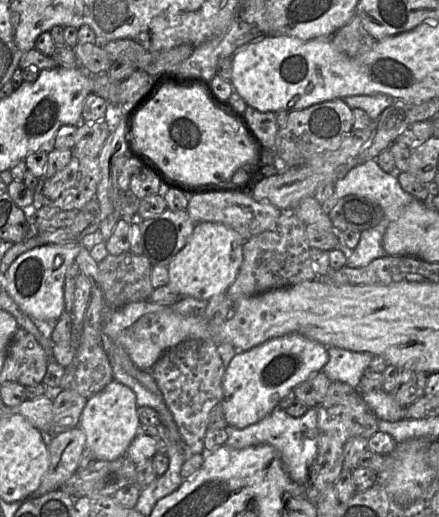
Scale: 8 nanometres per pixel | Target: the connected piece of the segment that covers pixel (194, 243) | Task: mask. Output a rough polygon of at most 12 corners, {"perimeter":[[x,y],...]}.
{"perimeter":[[216,222],[195,224],[167,266],[179,295],[226,292],[245,241]]}

